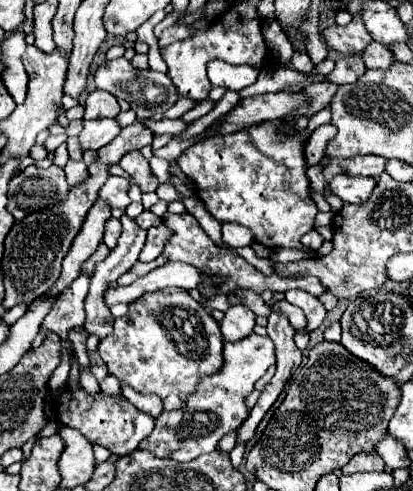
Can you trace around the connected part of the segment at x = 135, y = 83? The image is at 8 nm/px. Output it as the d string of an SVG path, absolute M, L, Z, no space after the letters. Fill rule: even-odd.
M125 58L105 60L103 64L99 64L93 78L99 90L113 94L117 100L127 100L139 118L151 118L153 114L163 114L177 102L177 90L167 74L155 70L135 70Z

